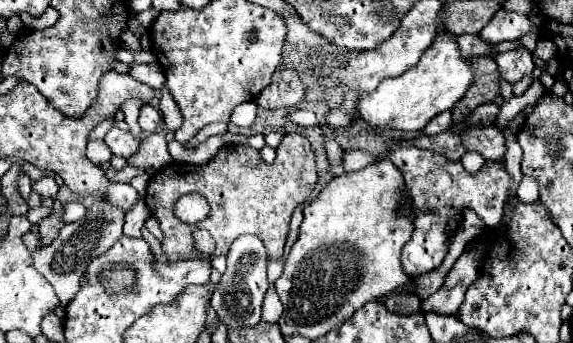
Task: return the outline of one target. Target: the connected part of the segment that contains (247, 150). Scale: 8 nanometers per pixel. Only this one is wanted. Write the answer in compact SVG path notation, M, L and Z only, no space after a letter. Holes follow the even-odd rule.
M299 133L283 135L281 145L277 147L277 157L269 165L261 159L259 151L249 145L227 145L221 147L219 153L205 165L191 165L191 163L171 163L159 169L147 187L145 203L153 217L157 217L161 231L165 233L163 239L163 253L169 261L187 261L187 259L213 259L217 255L227 255L229 245L243 233L257 235L267 249L269 261L281 259L285 239L289 233L291 213L297 205L305 203L315 189L317 183L317 167L315 167L315 153L309 141ZM187 193L199 193L207 199L211 211L205 221L195 225L187 225L179 221L173 213L173 205L179 197ZM207 229L217 249L209 257L201 257L193 245L193 231Z

